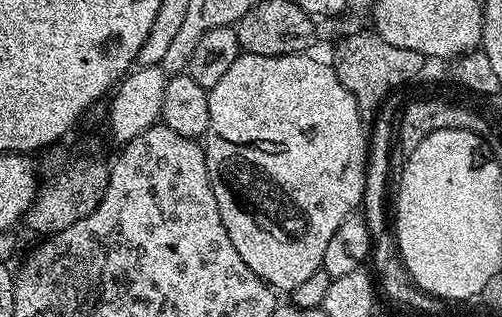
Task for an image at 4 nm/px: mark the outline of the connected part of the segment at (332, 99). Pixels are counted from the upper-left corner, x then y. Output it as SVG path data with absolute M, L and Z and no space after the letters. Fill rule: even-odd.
M240 54L237 60L231 64L231 69L223 73L223 77L214 87L208 88L209 92L209 129L203 139L205 160L207 161L207 173L211 181L211 189L215 193L215 205L219 209L219 217L227 229L227 237L231 237L231 245L235 245L235 253L243 257L243 265L251 269L273 288L274 292L292 293L311 273L321 270L323 252L327 244L331 242L331 236L335 229L343 225L345 218L354 214L362 206L365 185L365 168L369 155L369 139L367 127L363 122L363 116L357 107L353 94L339 81L339 77L333 72L328 62L320 63L312 59L312 54L299 55L247 55Z

